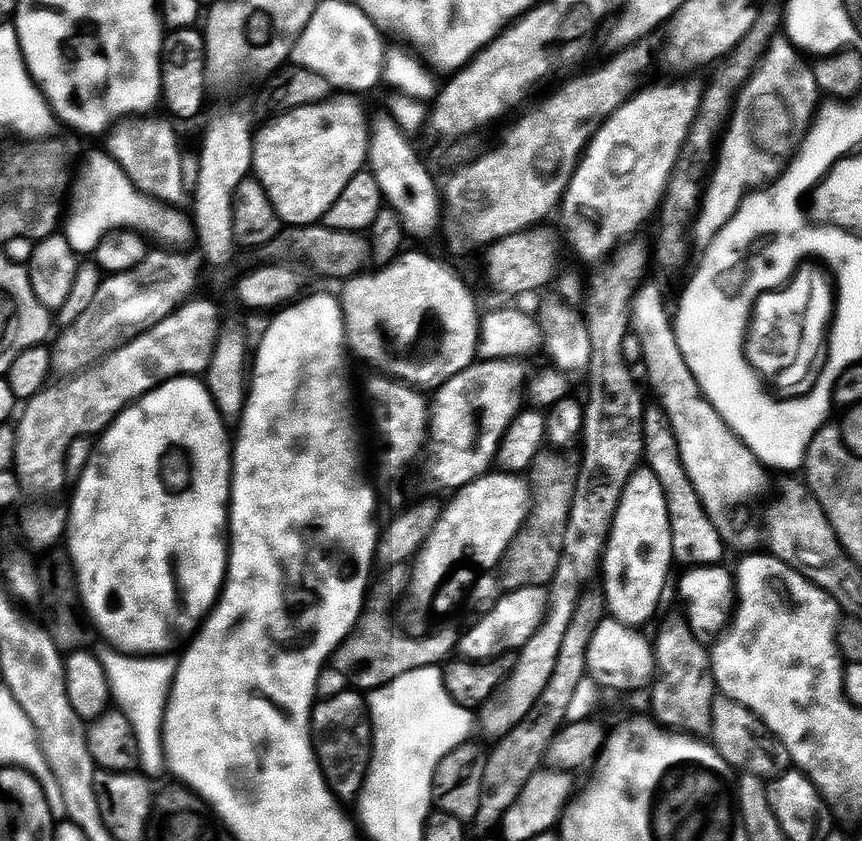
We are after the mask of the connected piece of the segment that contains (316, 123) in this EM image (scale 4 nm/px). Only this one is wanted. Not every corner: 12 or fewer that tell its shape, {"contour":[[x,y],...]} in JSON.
{"contour":[[355,95],[255,133],[252,172],[288,226],[321,223],[368,163]]}

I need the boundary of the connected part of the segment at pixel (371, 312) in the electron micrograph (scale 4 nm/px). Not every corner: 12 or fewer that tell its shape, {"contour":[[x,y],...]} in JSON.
{"contour":[[408,252],[338,292],[351,355],[378,368],[428,312],[444,377],[477,363],[481,313],[452,268]]}

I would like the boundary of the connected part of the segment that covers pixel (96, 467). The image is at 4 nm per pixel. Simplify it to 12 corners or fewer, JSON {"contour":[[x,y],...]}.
{"contour":[[203,379],[124,409],[66,545],[129,656],[196,635],[228,575],[234,444]]}

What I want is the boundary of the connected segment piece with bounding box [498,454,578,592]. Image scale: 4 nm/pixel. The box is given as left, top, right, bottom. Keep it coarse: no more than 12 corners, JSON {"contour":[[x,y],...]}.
{"contour":[[533,461],[526,530],[498,565],[507,591],[548,588],[578,470]]}

